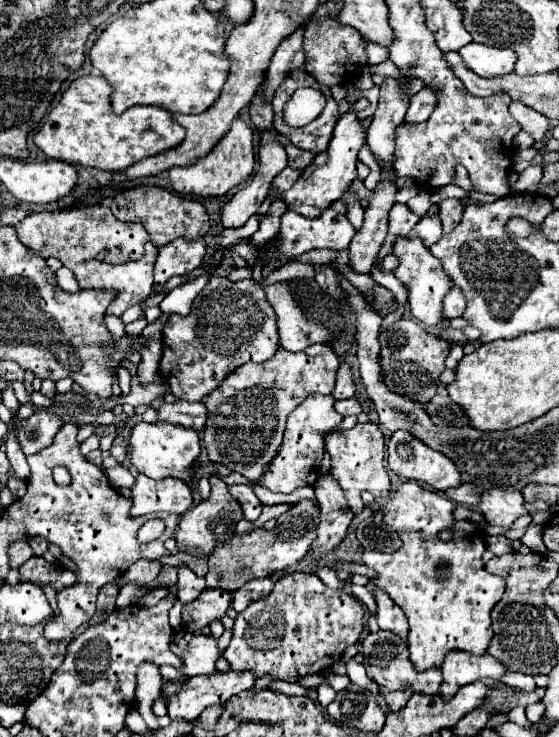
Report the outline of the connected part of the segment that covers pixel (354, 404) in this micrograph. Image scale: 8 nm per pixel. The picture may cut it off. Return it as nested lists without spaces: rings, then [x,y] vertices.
[[[352,397],[352,399],[344,399],[344,401],[336,401],[336,411],[340,413],[340,415],[358,415],[358,413],[362,413],[362,405]]]

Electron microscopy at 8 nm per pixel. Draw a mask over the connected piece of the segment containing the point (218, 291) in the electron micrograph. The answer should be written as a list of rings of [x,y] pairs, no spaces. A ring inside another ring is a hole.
[[[214,275],[206,283],[206,287],[198,293],[198,297],[192,303],[192,311],[186,317],[170,315],[162,329],[162,361],[160,371],[170,385],[176,399],[186,401],[202,401],[206,395],[210,395],[234,369],[246,365],[246,363],[260,363],[270,359],[278,351],[278,331],[274,321],[274,309],[266,301],[264,289],[254,279],[244,281],[228,281],[226,277]]]

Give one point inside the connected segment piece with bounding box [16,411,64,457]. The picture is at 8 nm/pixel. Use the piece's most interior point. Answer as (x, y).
(46, 425)

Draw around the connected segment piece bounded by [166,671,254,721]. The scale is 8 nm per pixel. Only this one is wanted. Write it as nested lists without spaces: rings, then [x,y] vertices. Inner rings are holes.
[[[212,673],[212,675],[198,675],[190,677],[182,689],[174,695],[166,697],[168,717],[170,719],[184,719],[194,721],[198,715],[216,703],[228,701],[232,695],[238,695],[246,689],[252,689],[254,673]]]

